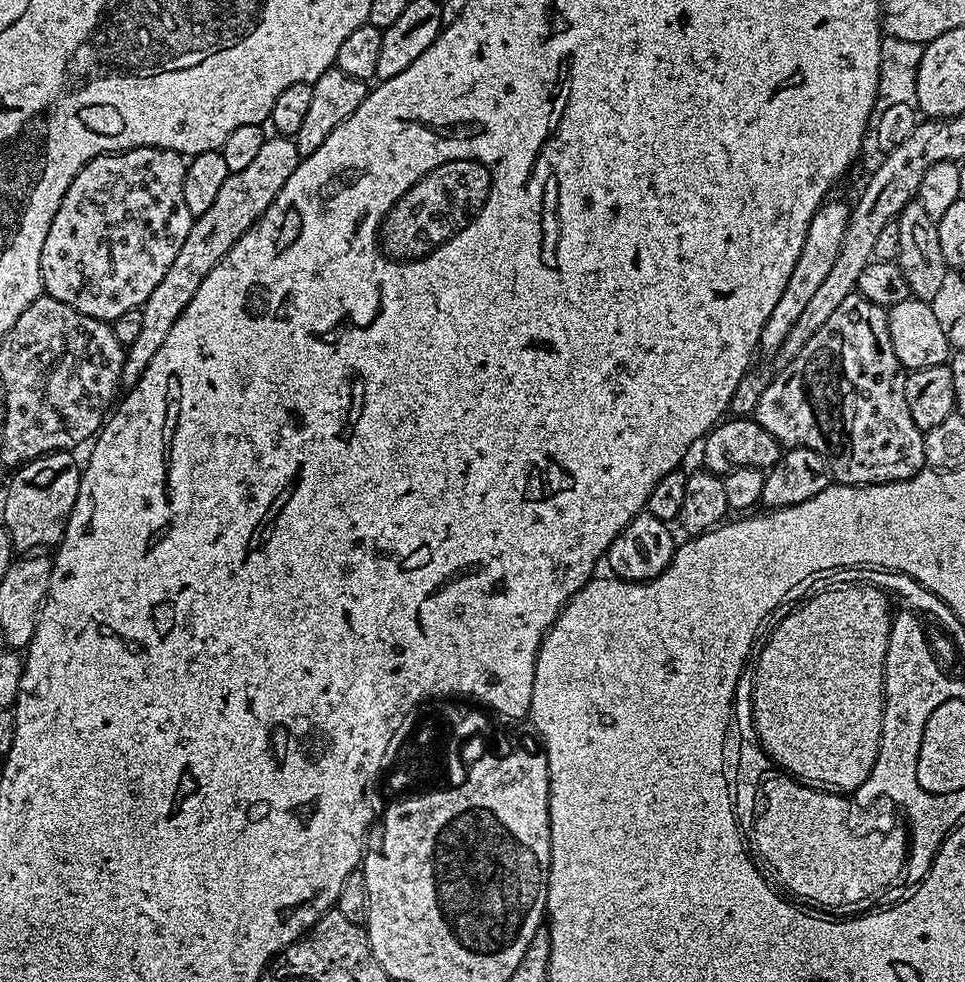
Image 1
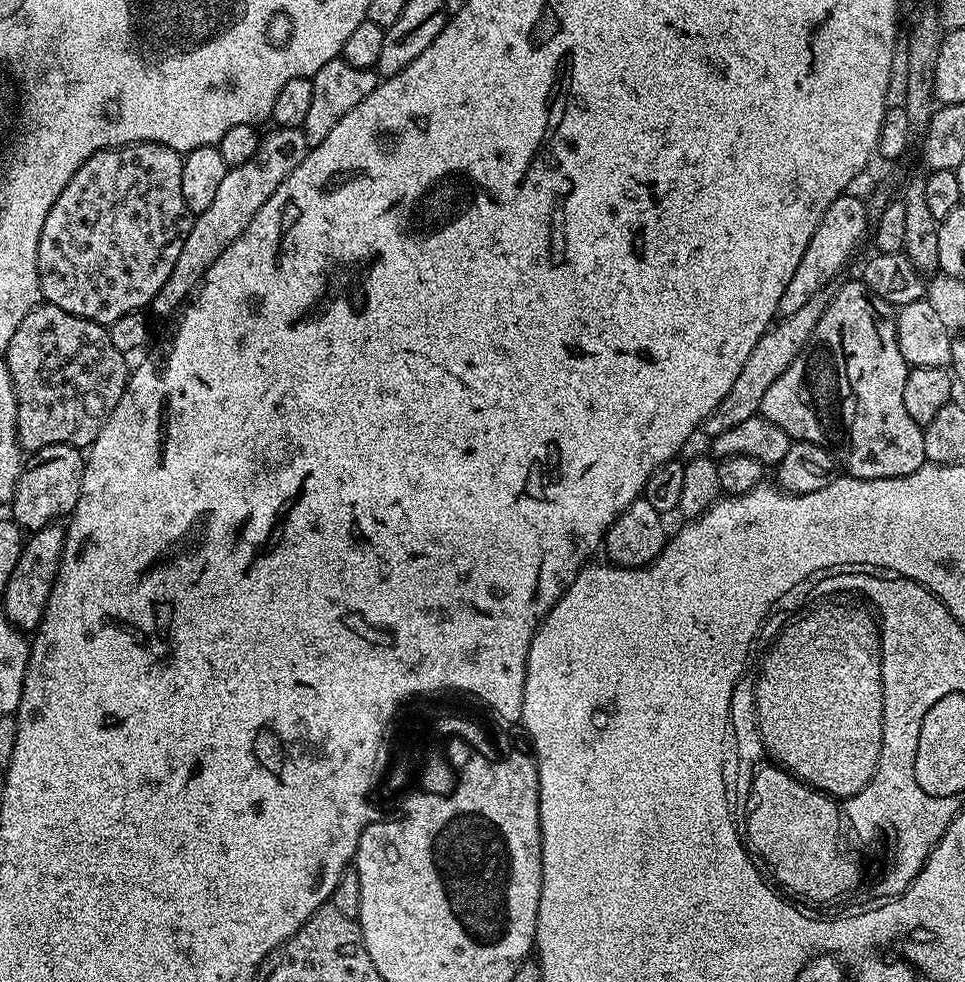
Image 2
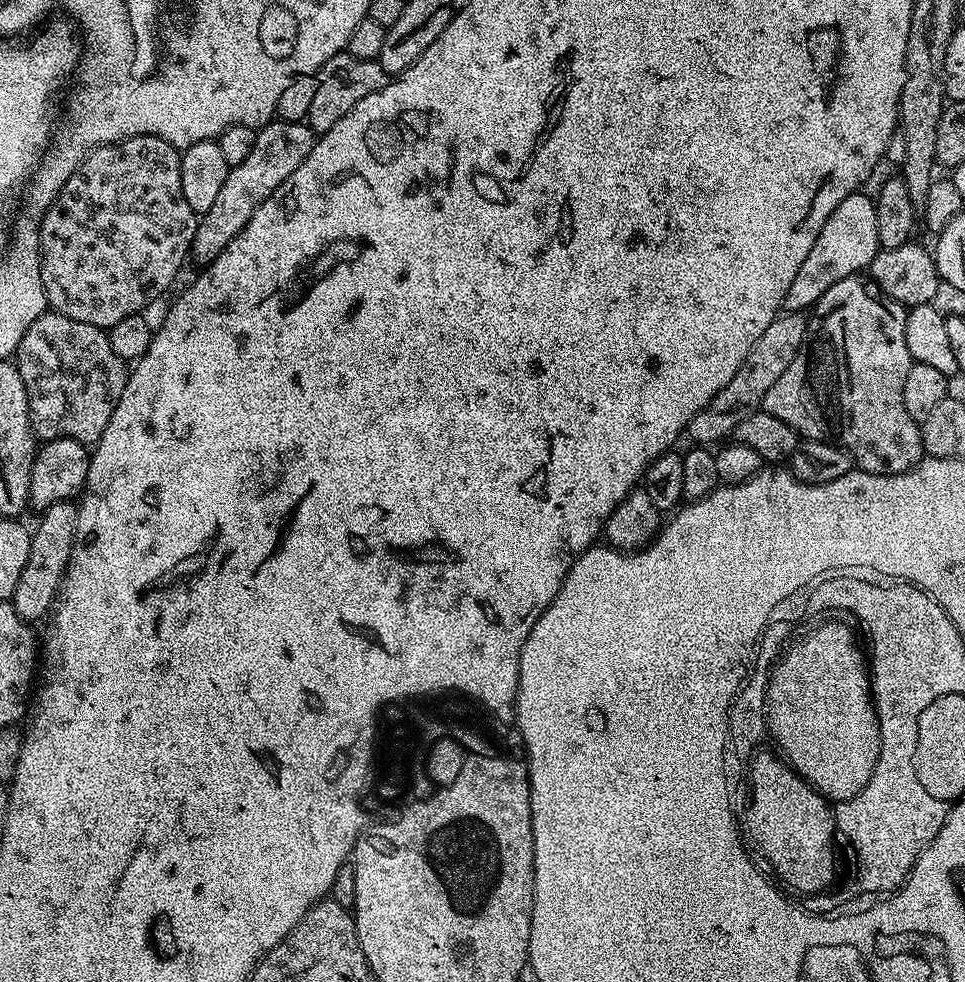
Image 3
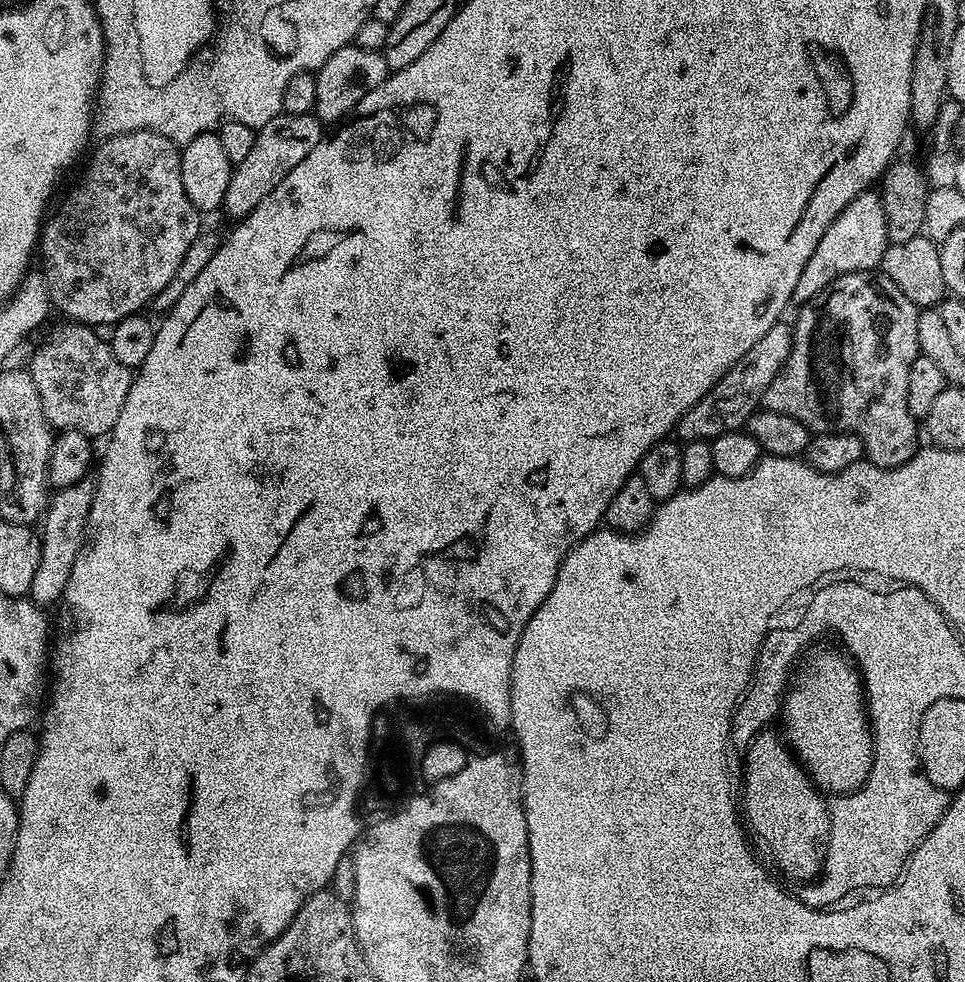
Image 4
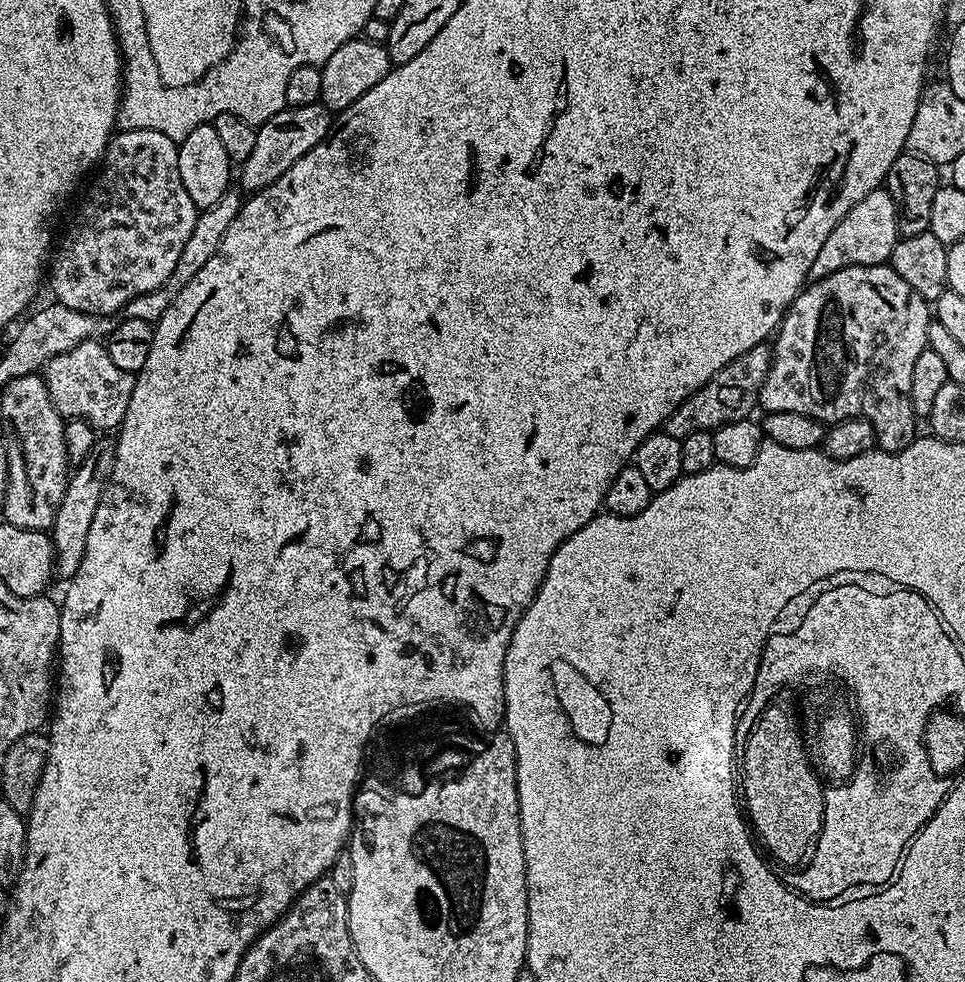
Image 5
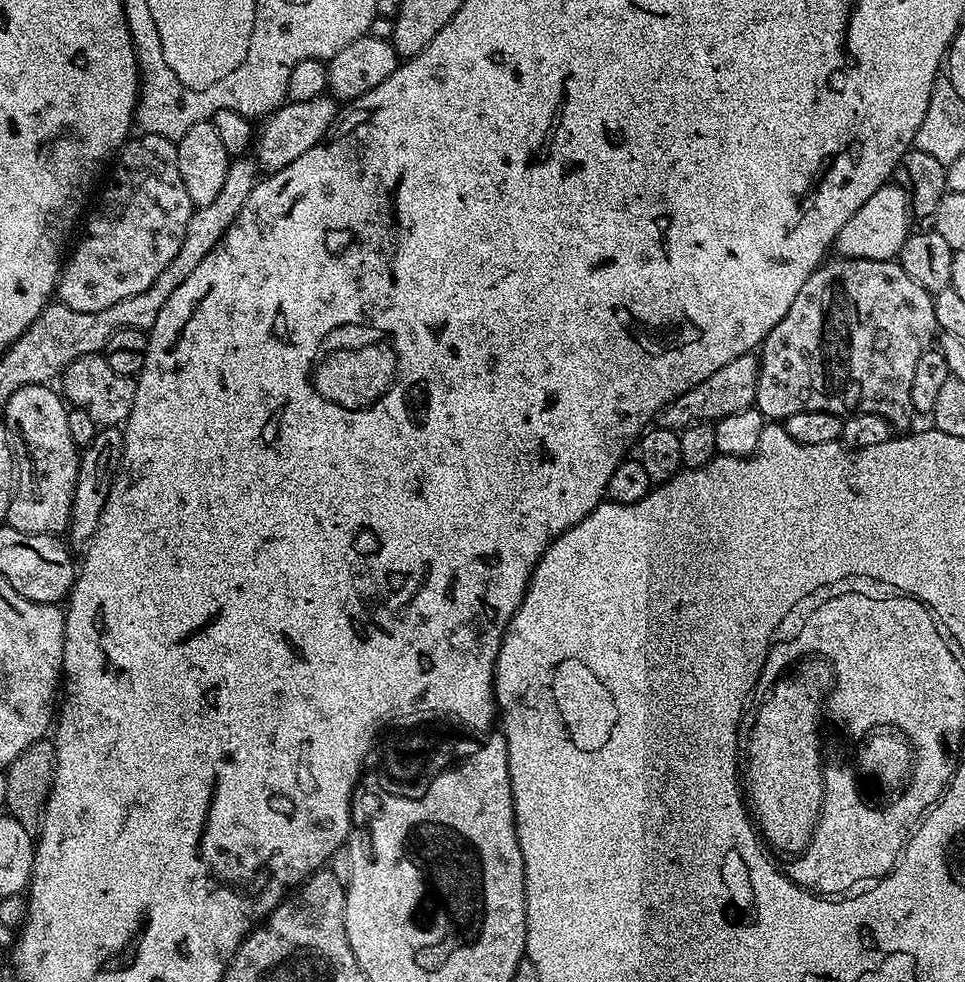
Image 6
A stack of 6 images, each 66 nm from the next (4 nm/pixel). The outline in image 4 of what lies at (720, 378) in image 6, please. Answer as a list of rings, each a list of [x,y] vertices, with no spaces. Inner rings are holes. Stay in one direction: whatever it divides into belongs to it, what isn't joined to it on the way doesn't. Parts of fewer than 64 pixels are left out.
[[[784,322],[770,326],[770,330],[766,330],[766,334],[762,334],[762,338],[758,338],[758,342],[754,342],[754,346],[746,350],[746,354],[742,354],[730,370],[726,370],[726,374],[722,374],[720,381],[694,406],[690,406],[686,414],[682,414],[674,429],[675,435],[680,435],[679,439],[684,442],[711,442],[715,436],[743,429],[748,419],[761,407],[770,382],[774,382],[791,352],[792,328]]]

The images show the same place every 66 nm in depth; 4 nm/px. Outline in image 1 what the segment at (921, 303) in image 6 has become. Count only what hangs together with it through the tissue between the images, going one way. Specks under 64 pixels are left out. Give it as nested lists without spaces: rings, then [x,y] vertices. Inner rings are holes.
[[[859,294],[847,296],[838,306],[838,310],[830,314],[830,319],[821,326],[818,334],[814,334],[814,338],[810,338],[810,342],[802,346],[800,353],[783,367],[776,377],[773,375],[769,379],[762,398],[758,398],[758,406],[754,413],[755,420],[766,430],[770,430],[770,434],[774,434],[774,438],[781,446],[814,450],[828,463],[828,471],[831,472],[833,481],[838,484],[898,484],[911,481],[913,476],[919,476],[925,471],[924,433],[918,426],[914,426],[914,418],[910,418],[910,406],[906,406],[904,393],[906,369],[898,362],[898,354],[894,354],[894,345],[890,343],[888,314],[885,308]]]

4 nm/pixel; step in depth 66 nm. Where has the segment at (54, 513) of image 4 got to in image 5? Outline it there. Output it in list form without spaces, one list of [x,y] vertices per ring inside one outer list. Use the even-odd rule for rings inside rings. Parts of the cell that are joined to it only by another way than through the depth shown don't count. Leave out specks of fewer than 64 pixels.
[[[98,438],[94,442],[90,454],[86,454],[83,462],[71,469],[66,494],[62,494],[58,514],[54,514],[54,522],[50,529],[52,545],[56,551],[54,572],[59,579],[61,576],[61,581],[71,580],[72,575],[78,570],[78,566],[82,566],[82,554],[86,554],[86,537],[90,535],[90,521],[94,519],[94,510],[98,510],[98,502],[102,502],[102,494],[108,485],[108,479],[115,461],[115,439]]]

